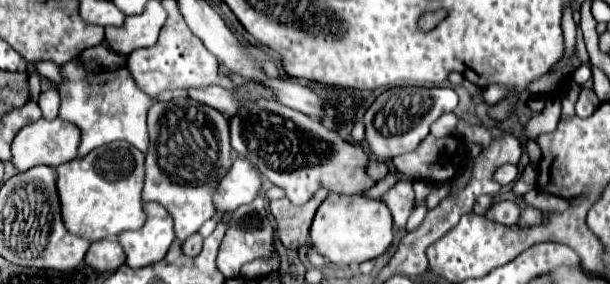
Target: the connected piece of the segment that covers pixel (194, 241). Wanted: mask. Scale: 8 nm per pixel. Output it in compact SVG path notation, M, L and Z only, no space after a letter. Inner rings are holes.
M195 233L195 235L191 235L191 237L183 243L183 253L185 253L187 257L195 257L195 255L199 255L201 245L203 245L203 239L201 239L199 233Z

